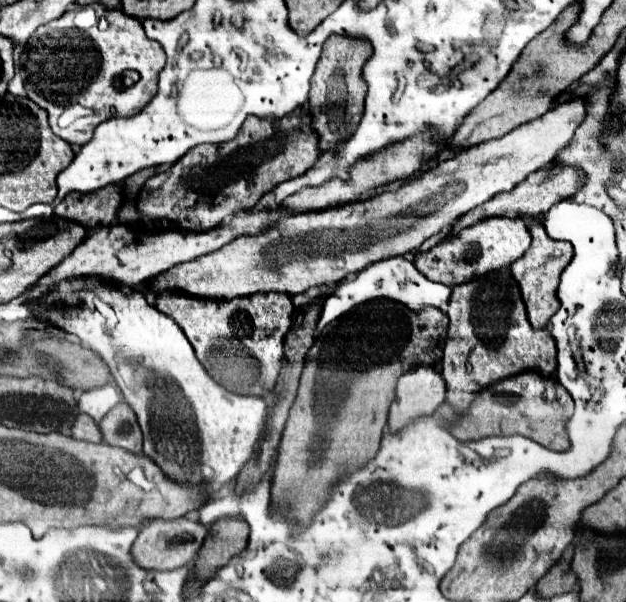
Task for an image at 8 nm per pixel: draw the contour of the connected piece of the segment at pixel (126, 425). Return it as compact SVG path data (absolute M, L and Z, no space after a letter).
M119 403L117 407L113 407L99 425L101 431L105 429L105 443L123 447L133 453L143 451L143 433L133 409L127 403Z

